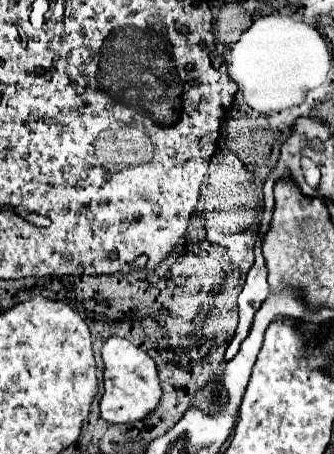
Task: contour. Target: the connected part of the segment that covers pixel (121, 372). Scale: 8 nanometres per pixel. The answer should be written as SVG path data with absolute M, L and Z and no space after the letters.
M110 337L104 343L102 359L104 359L104 397L100 401L102 419L114 425L144 421L158 407L162 397L156 361L146 351L134 347L130 341L122 337Z

